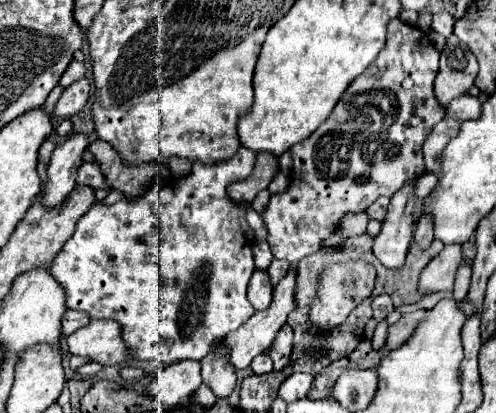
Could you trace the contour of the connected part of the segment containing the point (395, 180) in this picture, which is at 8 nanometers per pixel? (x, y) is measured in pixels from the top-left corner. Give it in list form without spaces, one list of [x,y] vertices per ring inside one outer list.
[[[399,18],[389,20],[387,24],[387,44],[361,76],[357,76],[347,92],[339,98],[339,104],[333,108],[327,122],[323,122],[303,144],[291,148],[293,158],[293,176],[291,184],[281,194],[271,194],[269,204],[261,212],[261,218],[267,228],[267,242],[275,258],[289,260],[295,264],[307,254],[313,254],[321,248],[321,242],[329,238],[339,226],[341,218],[349,212],[365,212],[379,196],[391,198],[405,184],[415,180],[425,172],[423,168],[423,140],[427,132],[443,120],[445,108],[435,100],[433,80],[439,72],[439,52],[431,44],[425,32],[417,26],[409,26]]]

